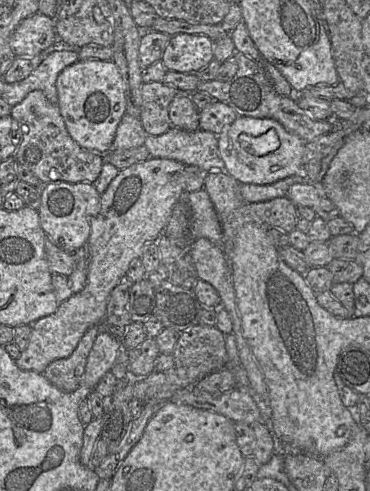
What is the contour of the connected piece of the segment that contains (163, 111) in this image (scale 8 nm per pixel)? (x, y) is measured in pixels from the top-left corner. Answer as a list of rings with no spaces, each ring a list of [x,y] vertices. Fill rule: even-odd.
[[[150,82],[150,83],[143,83],[141,86],[141,113],[140,113],[140,121],[142,124],[142,127],[144,128],[145,132],[148,135],[152,136],[158,136],[166,131],[168,131],[172,125],[169,118],[169,105],[173,98],[178,93],[188,93],[188,92],[181,92],[179,89],[169,86],[168,84],[164,82]]]

